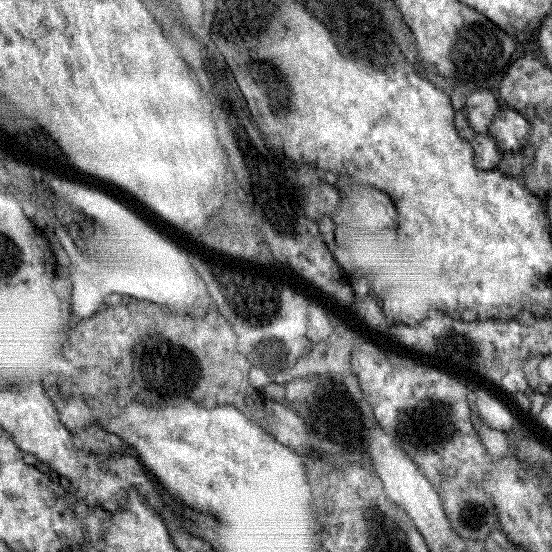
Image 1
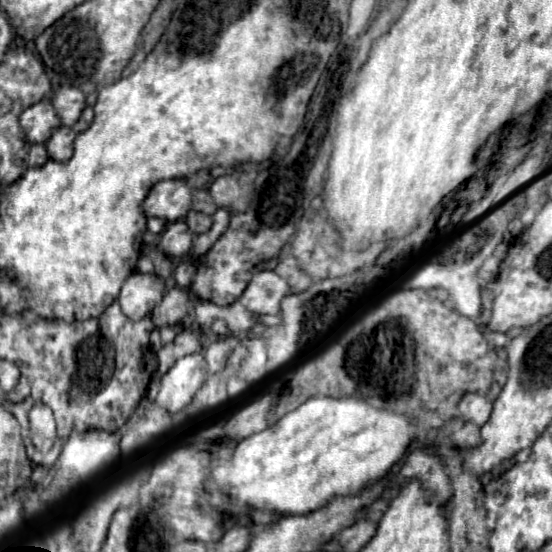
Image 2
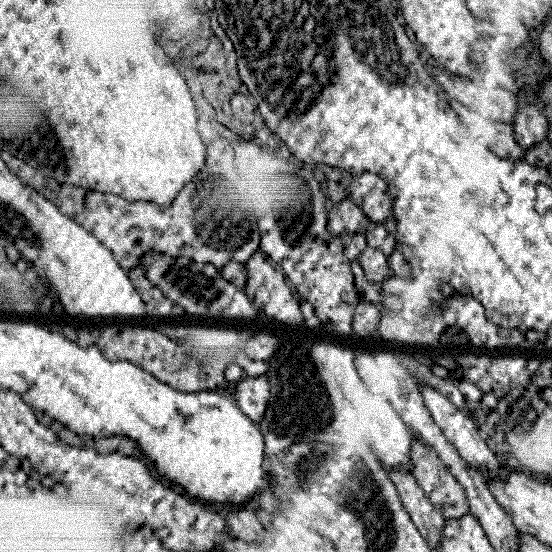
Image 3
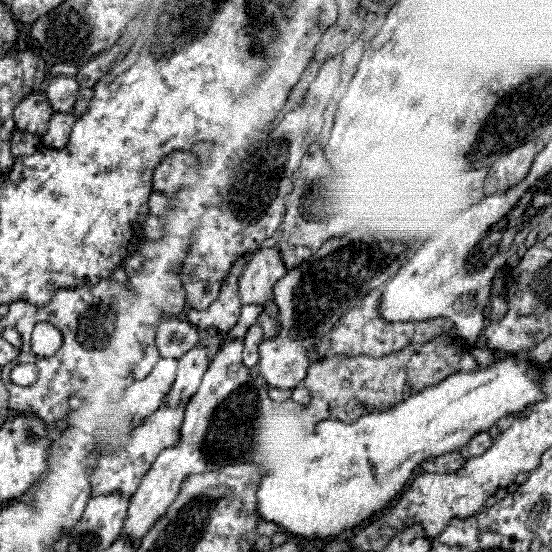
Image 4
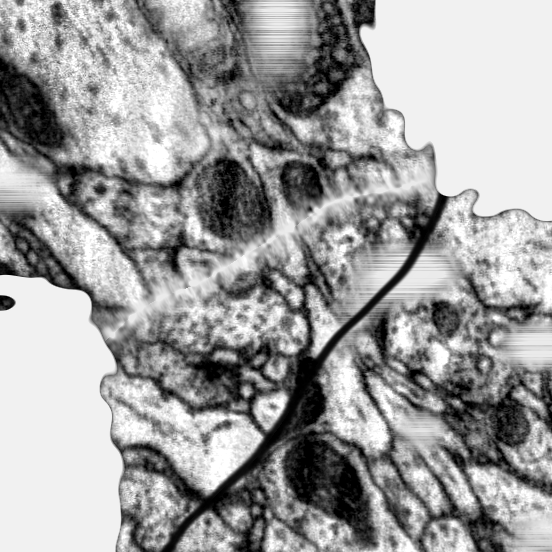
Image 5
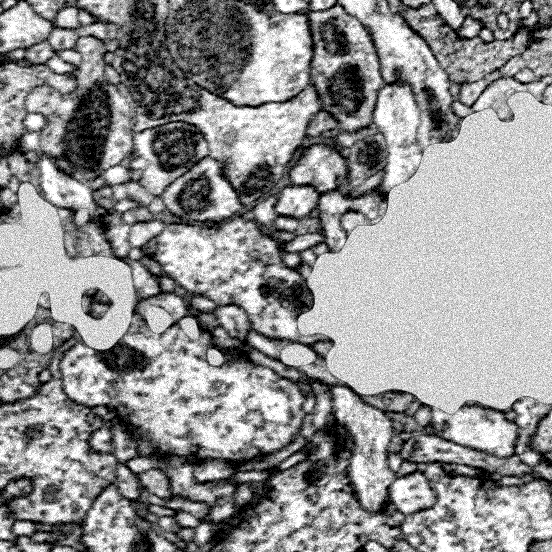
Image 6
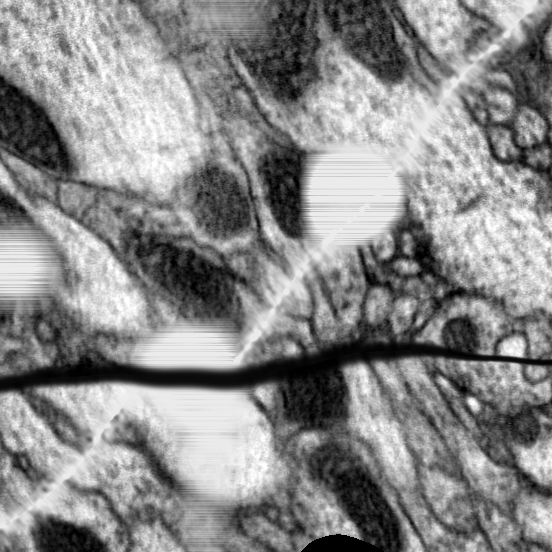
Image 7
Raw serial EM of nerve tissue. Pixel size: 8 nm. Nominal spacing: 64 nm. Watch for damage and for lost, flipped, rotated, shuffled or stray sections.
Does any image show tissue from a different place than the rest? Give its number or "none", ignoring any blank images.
6

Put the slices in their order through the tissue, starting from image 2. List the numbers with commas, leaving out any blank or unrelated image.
2, 1, 4, 7, 3, 5

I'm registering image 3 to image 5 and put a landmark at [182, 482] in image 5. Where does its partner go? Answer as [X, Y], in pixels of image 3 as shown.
[163, 466]

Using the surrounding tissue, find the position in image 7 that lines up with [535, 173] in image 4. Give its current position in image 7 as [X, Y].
[6, 184]

